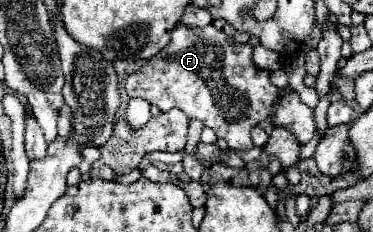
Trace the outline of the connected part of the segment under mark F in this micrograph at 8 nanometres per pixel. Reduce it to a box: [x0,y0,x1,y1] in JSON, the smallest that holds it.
[126,23,282,151]

